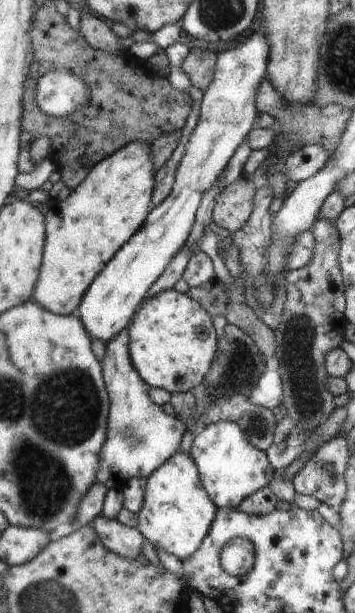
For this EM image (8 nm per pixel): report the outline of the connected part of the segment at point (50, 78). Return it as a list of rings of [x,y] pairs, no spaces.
[[[51,71],[48,72],[37,82],[36,101],[40,109],[53,116],[65,116],[71,114],[76,108],[87,104],[89,98],[88,86],[69,71]]]

